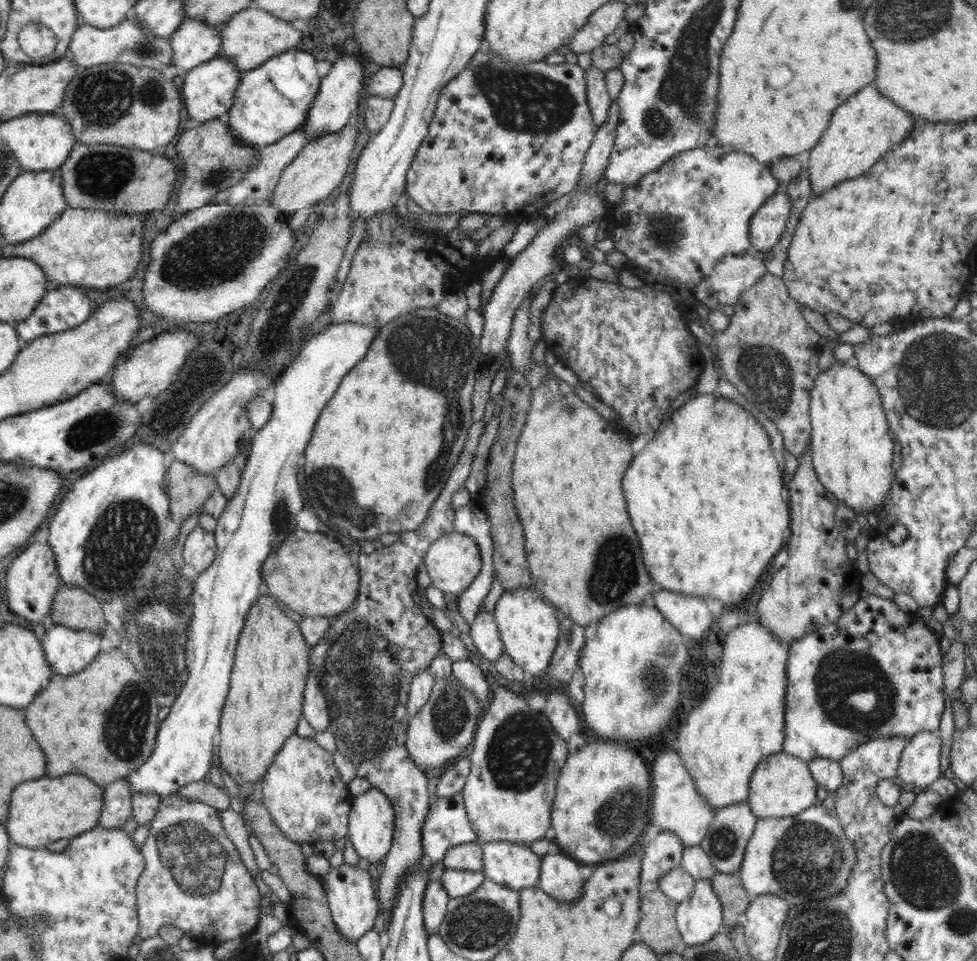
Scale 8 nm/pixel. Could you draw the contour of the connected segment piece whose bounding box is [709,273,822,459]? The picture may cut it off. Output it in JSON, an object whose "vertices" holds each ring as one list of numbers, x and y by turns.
{"vertices":[[770,273,760,277,756,285,742,292,734,314,724,331,716,331,709,341,718,345,718,360,723,378,764,416,768,417,783,436,783,444,788,452,797,459,811,446,810,394,818,376,818,362,822,353,820,335,802,317,798,304,790,297,783,277]]}

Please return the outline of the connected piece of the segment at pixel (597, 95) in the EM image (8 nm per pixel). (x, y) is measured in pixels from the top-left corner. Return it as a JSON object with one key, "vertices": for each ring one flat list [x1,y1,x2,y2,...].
{"vertices":[[593,65,585,72,588,108,590,108,596,130,604,124,604,120,608,120,610,104,613,102,606,89,605,76,604,70]]}

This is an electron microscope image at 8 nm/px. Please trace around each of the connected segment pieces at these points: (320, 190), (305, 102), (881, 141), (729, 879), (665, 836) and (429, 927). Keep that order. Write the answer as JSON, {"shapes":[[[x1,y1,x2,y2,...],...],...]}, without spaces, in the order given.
{"shapes":[[[346,124,338,132,324,134,306,143,296,158,282,171,278,184,266,204,274,206,284,218,289,220,296,210,311,208,320,203,320,200,325,200,340,186,348,172,350,154,352,154,357,134,355,124]],[[292,48,259,67,241,72,232,107,225,117,232,136,236,136,240,144,261,149,301,128,320,87,321,78,315,67,317,60,306,51]],[[871,83,836,107,828,128,818,144,811,148,806,172,812,183,812,196,820,195,838,183,868,171,882,155,900,144,916,126,918,118,900,108,876,88]],[[716,872,710,883,720,900,724,925,734,928,738,924,738,916,747,912,752,897,747,894,738,874]],[[661,830,660,834,644,848,641,858,640,888,644,883,656,883,664,873,680,866,683,850,682,840,674,832]],[[433,879,426,884,423,899,424,927,428,935,437,933,446,917,447,905,451,898,440,880]]]}

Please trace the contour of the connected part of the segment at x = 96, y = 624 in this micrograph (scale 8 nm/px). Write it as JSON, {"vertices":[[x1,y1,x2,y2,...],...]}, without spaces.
{"vertices":[[64,581,55,594,48,621,94,633,103,633,107,624,102,602,88,591]]}

